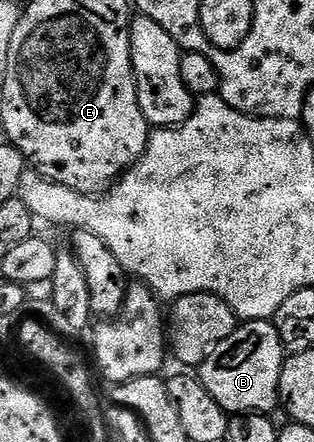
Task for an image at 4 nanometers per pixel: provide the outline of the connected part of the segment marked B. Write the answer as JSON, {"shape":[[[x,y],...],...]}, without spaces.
{"shape":[[[248,320],[237,325],[236,331],[226,340],[222,340],[214,349],[208,353],[208,359],[198,367],[198,377],[200,383],[218,400],[218,404],[229,415],[238,414],[267,414],[277,409],[280,402],[280,377],[286,351],[275,325],[268,320]]]}

